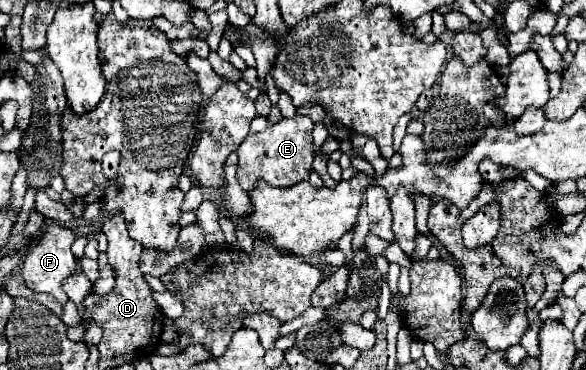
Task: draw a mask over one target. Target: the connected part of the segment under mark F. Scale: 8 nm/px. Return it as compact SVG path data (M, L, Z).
M48 226L42 234L42 238L38 240L36 246L32 246L26 254L26 260L22 264L22 278L26 282L26 286L32 290L32 292L46 292L50 296L54 296L60 304L66 304L68 298L62 290L62 282L66 276L70 276L76 268L76 258L74 254L70 252L70 246L72 242L76 240L76 234L66 228L66 226Z

